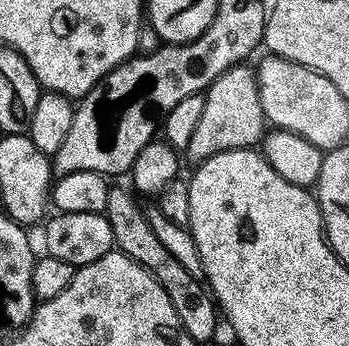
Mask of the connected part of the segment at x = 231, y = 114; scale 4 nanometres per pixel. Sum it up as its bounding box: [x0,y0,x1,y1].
[184,64,266,164]

